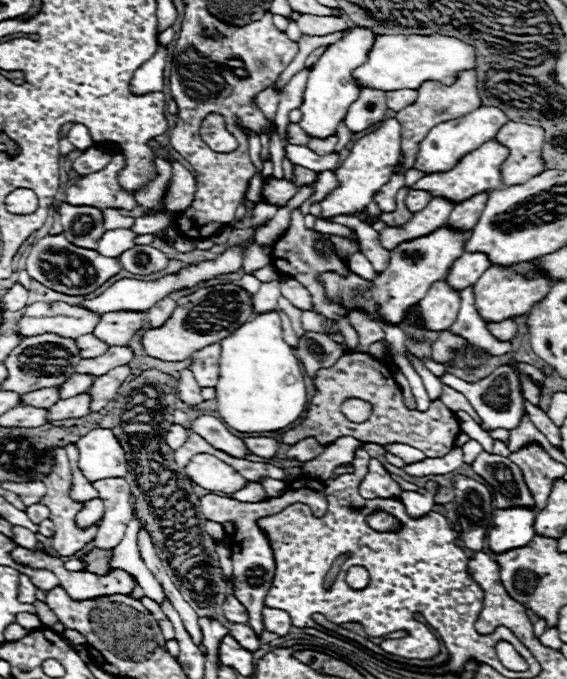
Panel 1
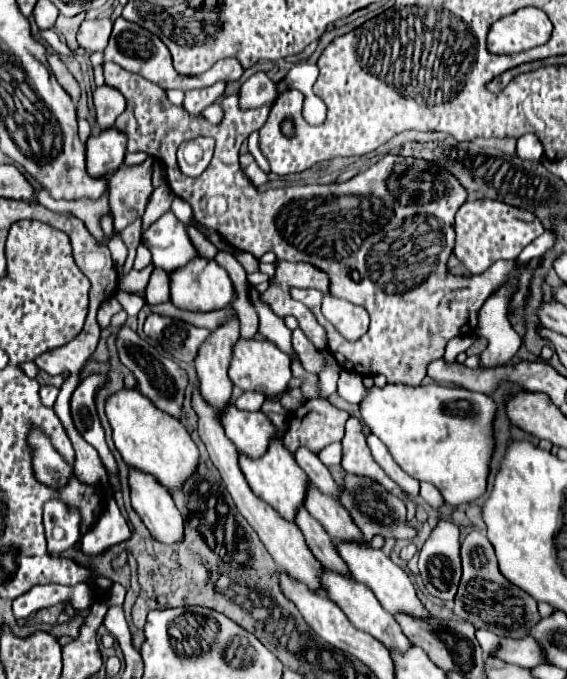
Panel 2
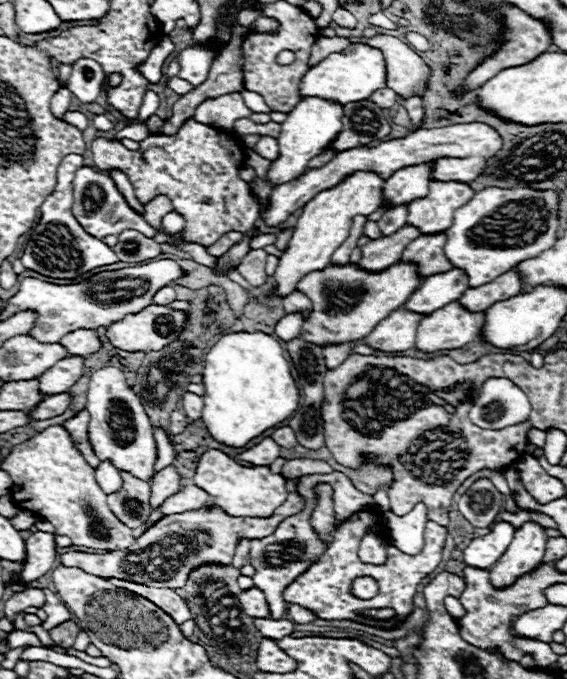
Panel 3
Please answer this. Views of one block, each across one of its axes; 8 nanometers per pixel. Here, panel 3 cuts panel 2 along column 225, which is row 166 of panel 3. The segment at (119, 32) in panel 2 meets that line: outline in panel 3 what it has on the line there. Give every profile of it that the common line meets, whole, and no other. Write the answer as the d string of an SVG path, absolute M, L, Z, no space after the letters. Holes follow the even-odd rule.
M68 154L60 166L58 166L58 184L54 194L44 200L40 206L40 220L30 232L30 240L22 254L22 264L28 270L34 270L44 276L52 278L76 278L78 274L84 274L96 266L106 266L118 262L116 254L108 244L102 240L90 236L74 218L72 204L74 204L74 176L76 170L84 164L84 158L80 154Z

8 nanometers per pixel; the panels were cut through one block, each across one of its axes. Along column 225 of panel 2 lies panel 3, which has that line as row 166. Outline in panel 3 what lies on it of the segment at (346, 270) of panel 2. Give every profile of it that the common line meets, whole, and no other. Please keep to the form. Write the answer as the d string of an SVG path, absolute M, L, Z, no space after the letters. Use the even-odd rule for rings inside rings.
M186 120L174 136L150 134L138 150L128 150L120 140L94 138L92 156L98 168L120 168L128 174L136 198L142 206L164 194L172 200L174 210L186 218L186 238L210 246L226 232L246 232L258 218L258 200L250 194L248 184L238 178L244 162L242 144L228 132Z

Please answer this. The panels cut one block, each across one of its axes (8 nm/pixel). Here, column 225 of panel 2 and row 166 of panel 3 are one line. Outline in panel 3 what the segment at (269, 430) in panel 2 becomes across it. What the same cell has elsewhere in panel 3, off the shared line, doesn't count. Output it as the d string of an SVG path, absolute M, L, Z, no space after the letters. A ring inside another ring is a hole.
M434 162L396 170L388 180L384 180L382 204L390 204L390 208L396 208L424 198L428 194L428 184L432 182L428 178L432 164Z

